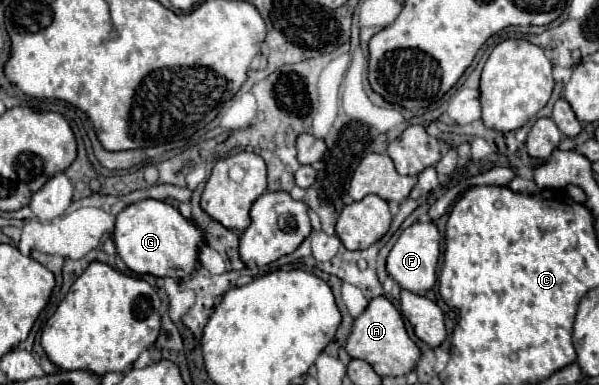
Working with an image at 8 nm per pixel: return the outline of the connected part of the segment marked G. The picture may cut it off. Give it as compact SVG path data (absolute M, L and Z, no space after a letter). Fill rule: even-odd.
M143 199L127 205L117 215L113 241L117 253L133 273L183 281L189 279L199 265L199 249L205 245L205 231L193 219L185 219L171 203Z

